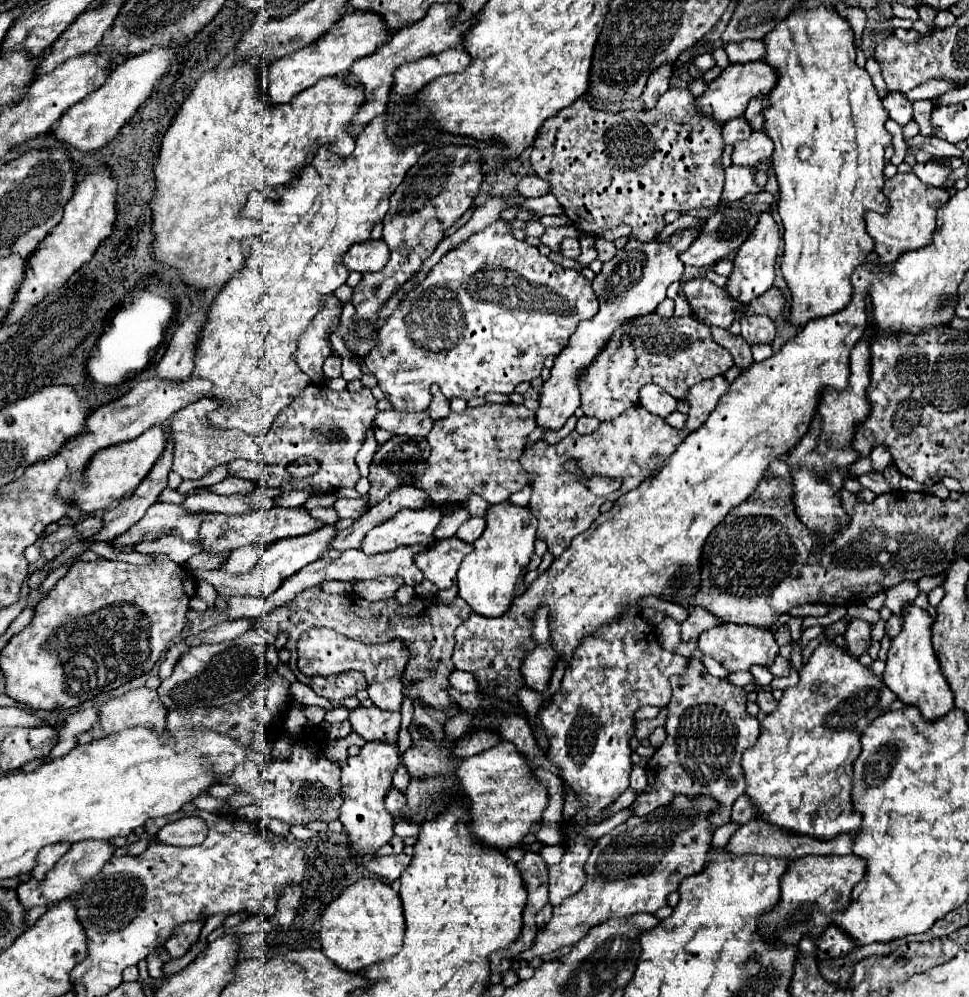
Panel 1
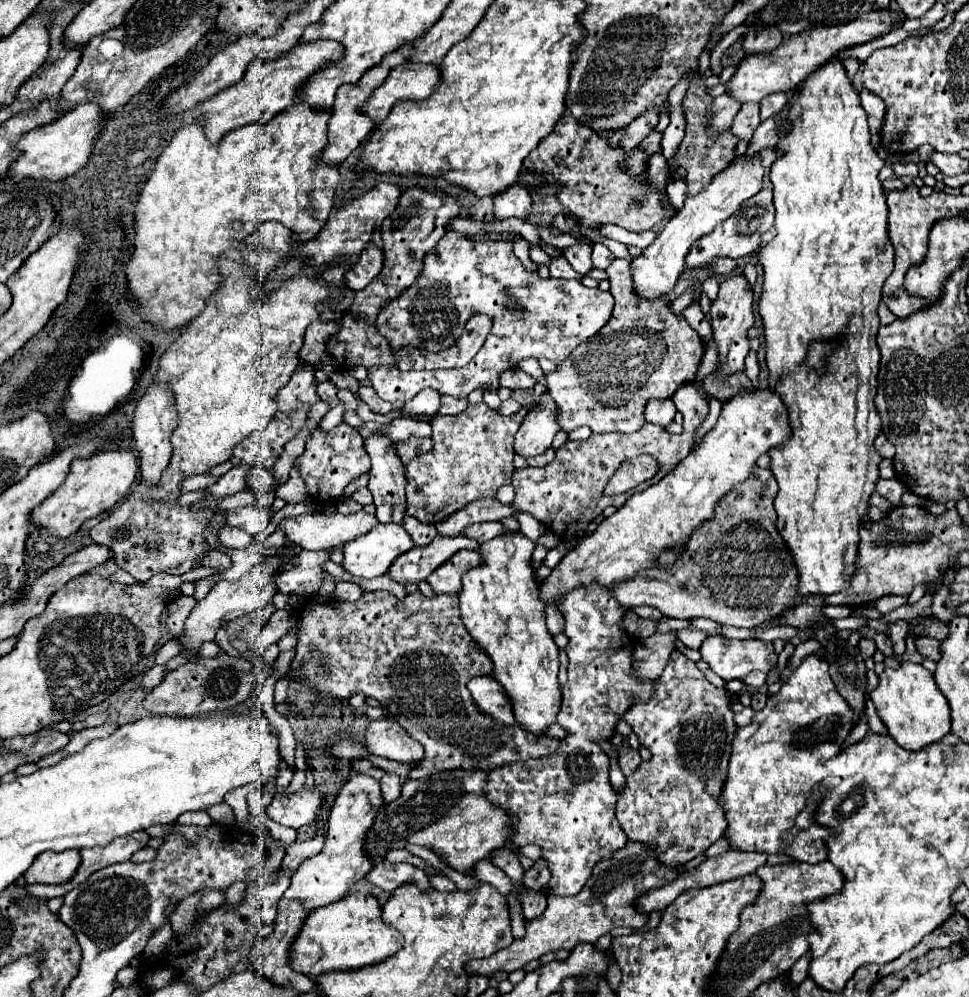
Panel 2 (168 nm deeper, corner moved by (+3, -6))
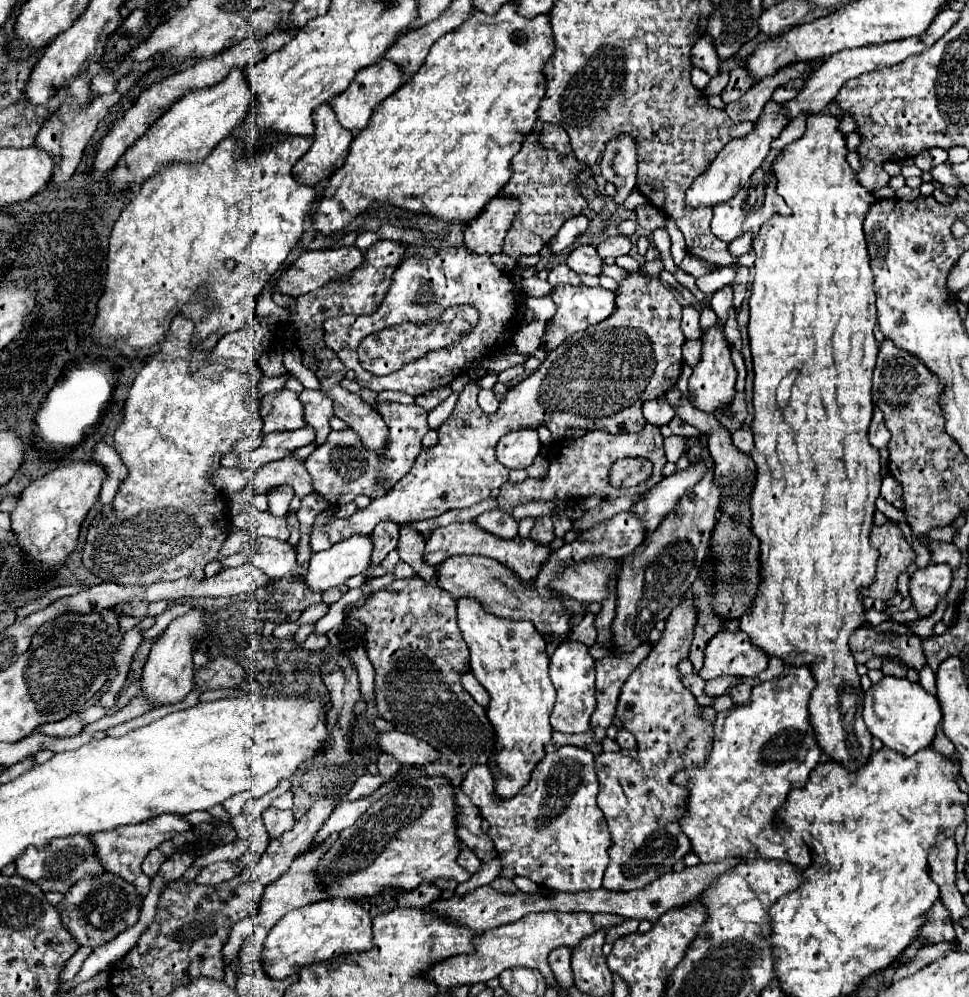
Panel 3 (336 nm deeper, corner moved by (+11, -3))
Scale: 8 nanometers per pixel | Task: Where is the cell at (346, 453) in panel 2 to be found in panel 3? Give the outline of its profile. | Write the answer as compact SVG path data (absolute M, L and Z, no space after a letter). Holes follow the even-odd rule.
M385 402L381 404L381 414L385 416L385 424L389 426L389 444L385 456L363 454L359 436L355 436L355 432L347 428L341 432L331 430L327 442L315 448L315 452L305 460L305 468L313 478L313 490L319 492L327 502L347 504L353 502L359 494L365 494L369 498L381 496L379 480L387 482L387 488L391 488L397 478L407 474L407 470L413 466L415 456L421 452L421 438L429 432L427 410L417 404L403 406L395 402Z

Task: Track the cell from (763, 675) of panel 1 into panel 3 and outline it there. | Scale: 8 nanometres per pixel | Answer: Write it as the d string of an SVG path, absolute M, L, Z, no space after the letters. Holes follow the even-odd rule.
M691 674L682 677L682 682L695 696L705 696L705 684L707 684L707 680L699 678L699 674Z

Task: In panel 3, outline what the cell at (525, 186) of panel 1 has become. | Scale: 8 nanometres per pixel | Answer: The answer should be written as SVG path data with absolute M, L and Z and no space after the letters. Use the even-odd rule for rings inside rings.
M491 198L491 202L481 210L479 218L475 218L467 228L465 228L465 248L477 254L499 254L501 252L501 242L505 240L505 234L517 214L517 198Z

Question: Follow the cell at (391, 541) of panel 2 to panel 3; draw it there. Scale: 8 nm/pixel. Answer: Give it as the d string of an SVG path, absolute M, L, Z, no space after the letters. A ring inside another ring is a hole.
M353 534L351 538L333 544L329 550L315 552L309 560L309 572L305 582L315 592L341 586L347 578L361 574L369 568L371 554L371 536Z

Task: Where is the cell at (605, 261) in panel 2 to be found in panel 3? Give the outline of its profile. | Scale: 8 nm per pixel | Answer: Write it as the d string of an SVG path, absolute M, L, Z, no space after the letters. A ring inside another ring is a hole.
M611 236L611 238L607 238L607 240L603 240L601 244L597 244L597 254L599 254L599 258L607 258L607 256L613 256L613 258L617 258L617 256L623 256L623 254L629 254L629 250L631 250L631 242L629 242L629 238L625 238L625 236Z

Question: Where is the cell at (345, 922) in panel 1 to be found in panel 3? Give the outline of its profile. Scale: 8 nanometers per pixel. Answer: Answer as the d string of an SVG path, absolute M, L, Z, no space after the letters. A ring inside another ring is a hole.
M327 898L285 914L265 938L263 968L265 974L283 980L297 974L303 966L323 962L341 954L367 952L373 948L371 916L351 898Z

